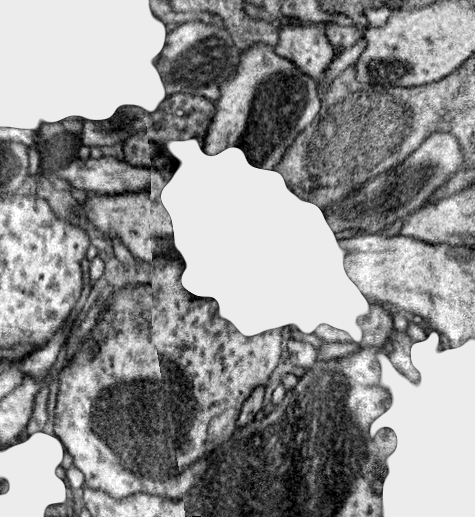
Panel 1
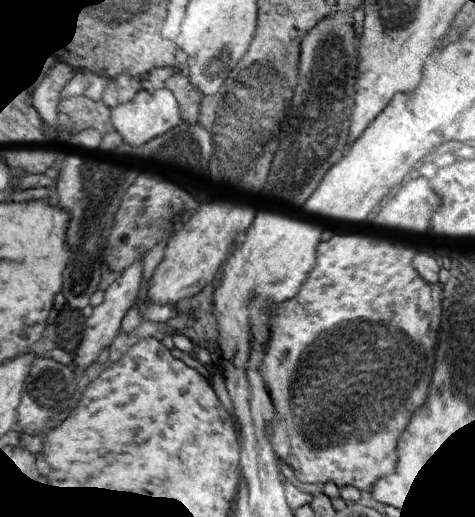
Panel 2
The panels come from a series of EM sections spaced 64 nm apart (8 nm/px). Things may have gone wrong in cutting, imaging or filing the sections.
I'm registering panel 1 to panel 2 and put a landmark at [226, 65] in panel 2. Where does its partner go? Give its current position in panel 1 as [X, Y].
[382, 80]

